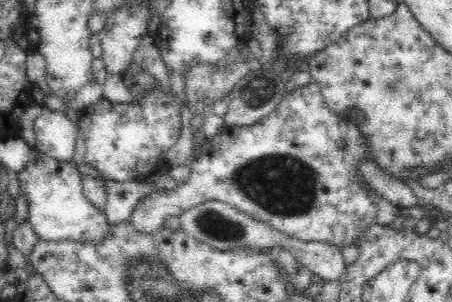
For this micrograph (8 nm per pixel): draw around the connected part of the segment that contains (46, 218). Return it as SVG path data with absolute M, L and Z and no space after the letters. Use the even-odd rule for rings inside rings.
M40 155L36 161L26 163L26 167L17 174L20 181L20 192L26 194L28 198L28 214L27 220L34 228L39 239L46 241L84 241L99 242L109 230L105 209L98 209L83 194L81 174L76 170L72 163L61 162L46 155Z

